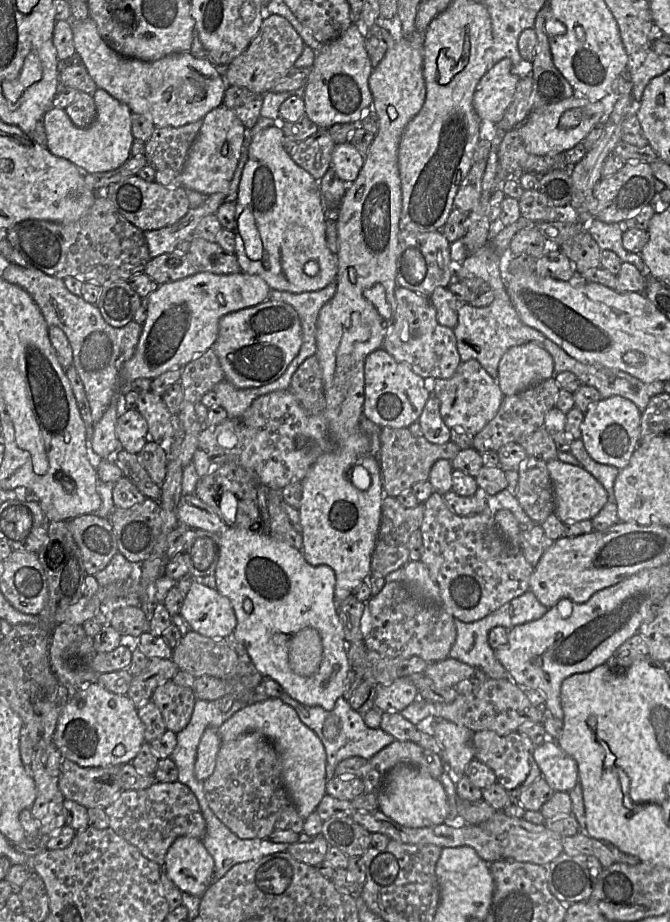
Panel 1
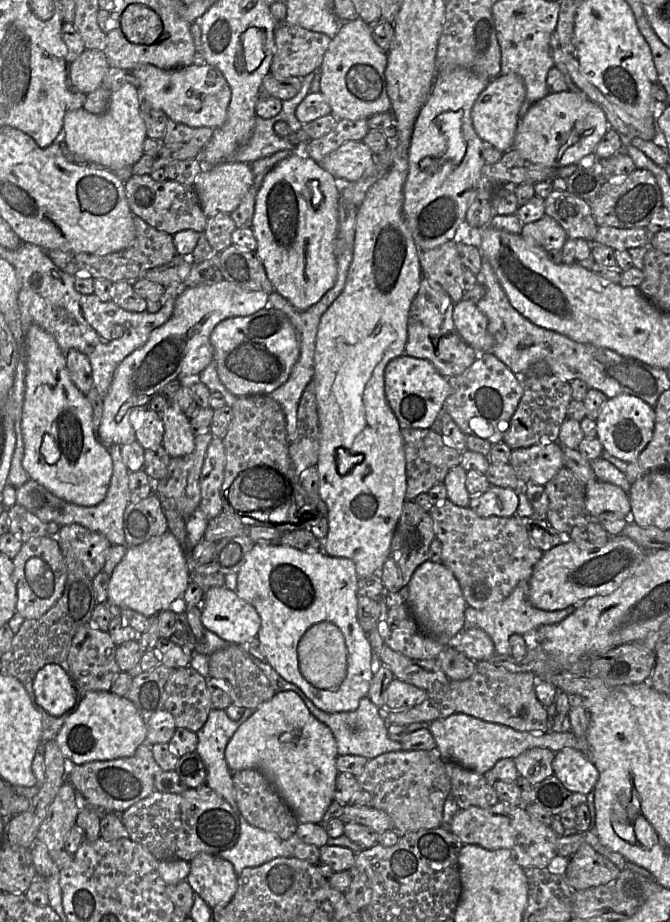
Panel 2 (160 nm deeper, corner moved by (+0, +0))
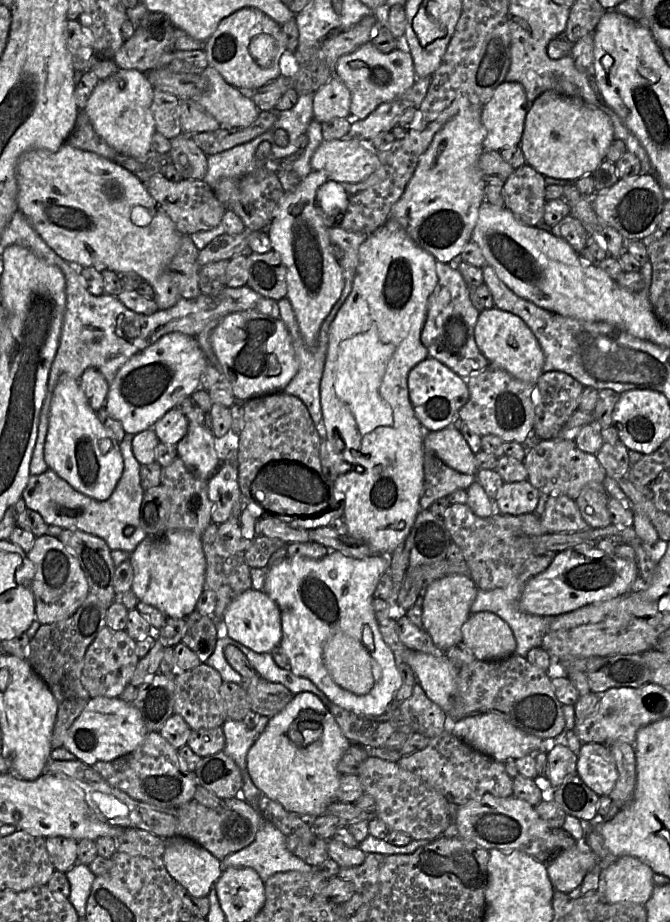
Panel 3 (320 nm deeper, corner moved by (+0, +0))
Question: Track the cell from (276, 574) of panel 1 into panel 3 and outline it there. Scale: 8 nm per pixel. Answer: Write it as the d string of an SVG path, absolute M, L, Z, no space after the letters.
M329 551L321 559L310 559L305 557L286 557L280 563L270 566L266 569L266 577L263 590L270 599L272 599L278 606L281 614L281 628L282 638L279 647L286 655L290 665L290 671L299 677L309 679L313 682L319 690L321 690L329 700L336 706L353 713L360 715L379 716L386 713L388 710L395 710L399 708L401 702L395 702L395 694L402 685L402 678L397 669L395 657L384 642L379 631L379 623L377 622L373 611L373 593L377 586L380 577L387 573L389 568L389 556L374 555L371 557L355 559L344 556L337 551Z

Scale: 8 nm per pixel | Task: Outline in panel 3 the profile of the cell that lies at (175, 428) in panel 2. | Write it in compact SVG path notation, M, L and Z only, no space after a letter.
M189 423L185 436L175 445L177 456L180 457L186 468L197 478L208 481L221 464L215 449L215 437L211 430L203 425Z

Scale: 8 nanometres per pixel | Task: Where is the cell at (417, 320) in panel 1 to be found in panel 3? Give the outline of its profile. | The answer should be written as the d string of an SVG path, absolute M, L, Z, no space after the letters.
M460 260L454 263L436 263L438 282L428 298L427 317L421 331L421 342L427 349L428 355L449 367L460 377L466 379L470 375L485 369L490 362L482 354L475 340L475 326L480 311L474 307L470 299L469 286L456 269Z

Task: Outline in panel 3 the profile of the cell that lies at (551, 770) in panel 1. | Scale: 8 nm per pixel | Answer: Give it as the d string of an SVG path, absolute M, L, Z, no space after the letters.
M583 743L577 754L576 774L596 794L609 796L618 779L618 771L608 746Z

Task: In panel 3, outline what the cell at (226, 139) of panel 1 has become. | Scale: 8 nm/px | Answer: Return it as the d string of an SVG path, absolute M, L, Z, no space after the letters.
M245 7L220 21L204 44L208 66L214 68L231 86L256 91L281 75L280 60L286 48L281 25L262 11Z

